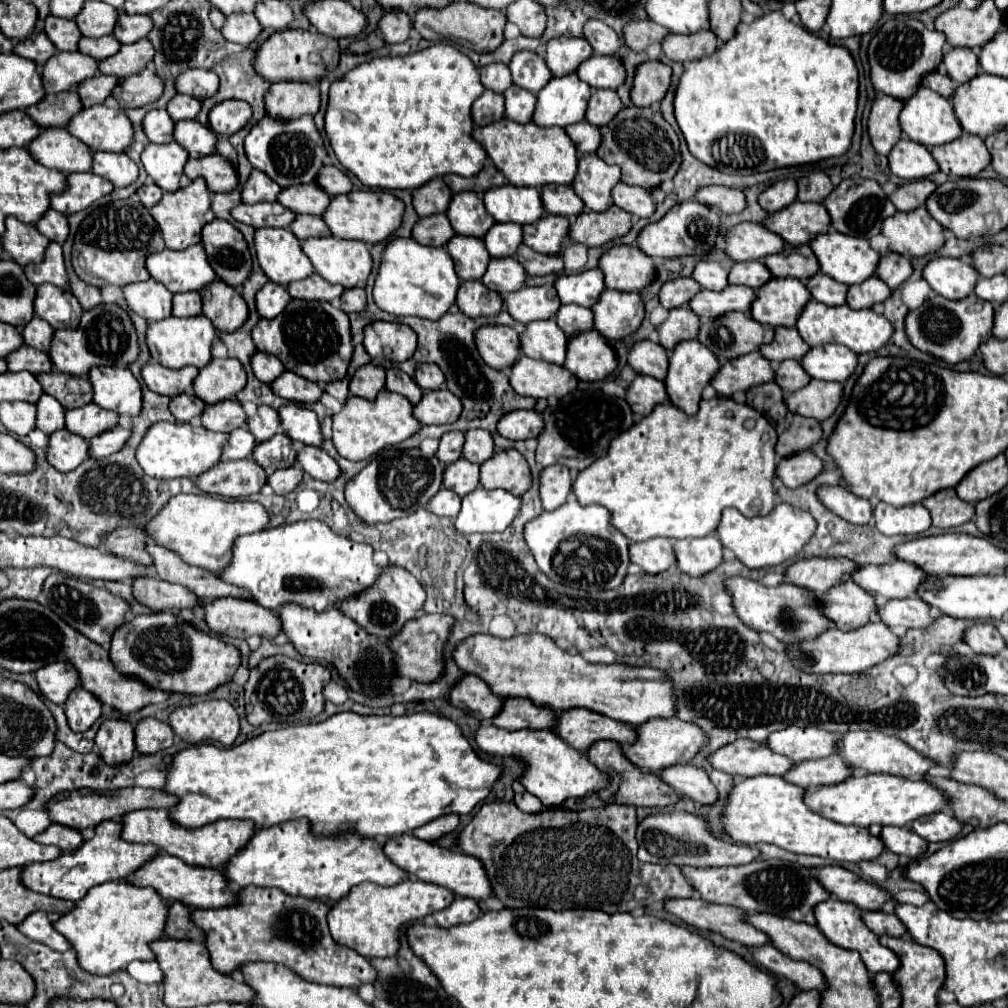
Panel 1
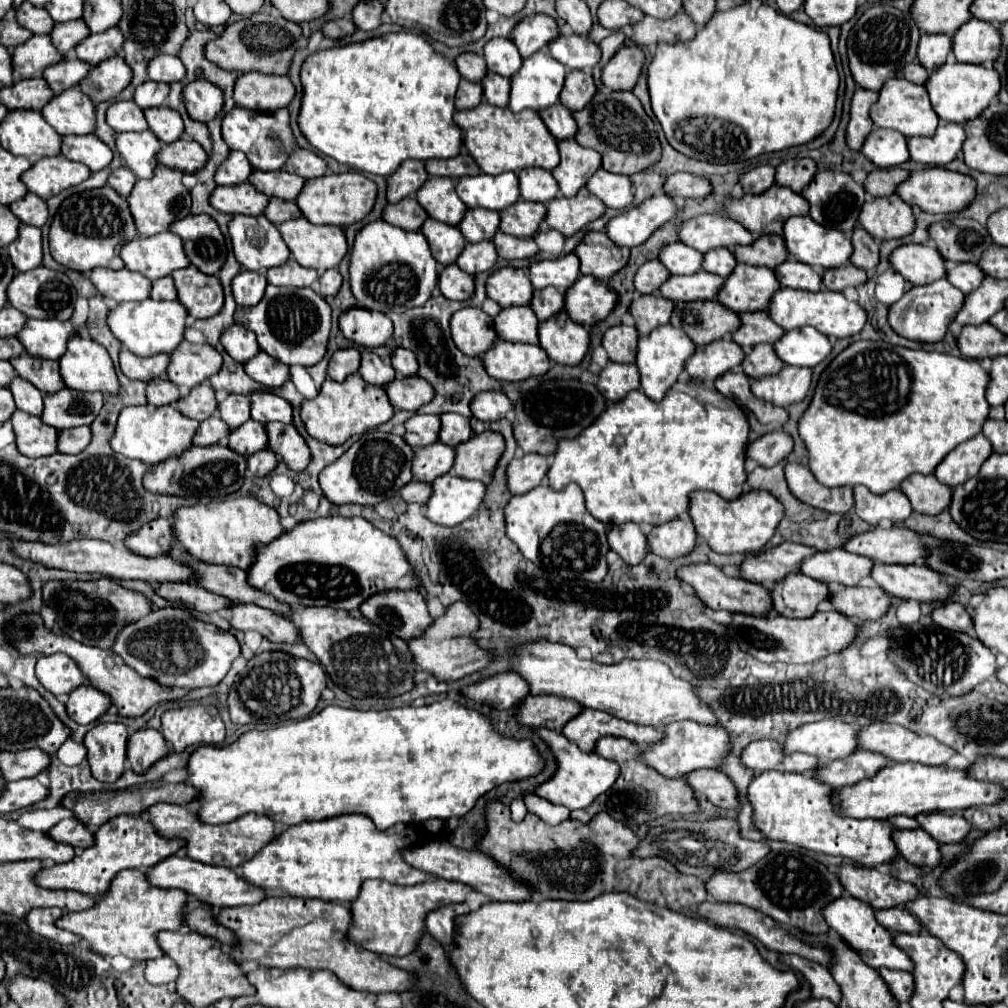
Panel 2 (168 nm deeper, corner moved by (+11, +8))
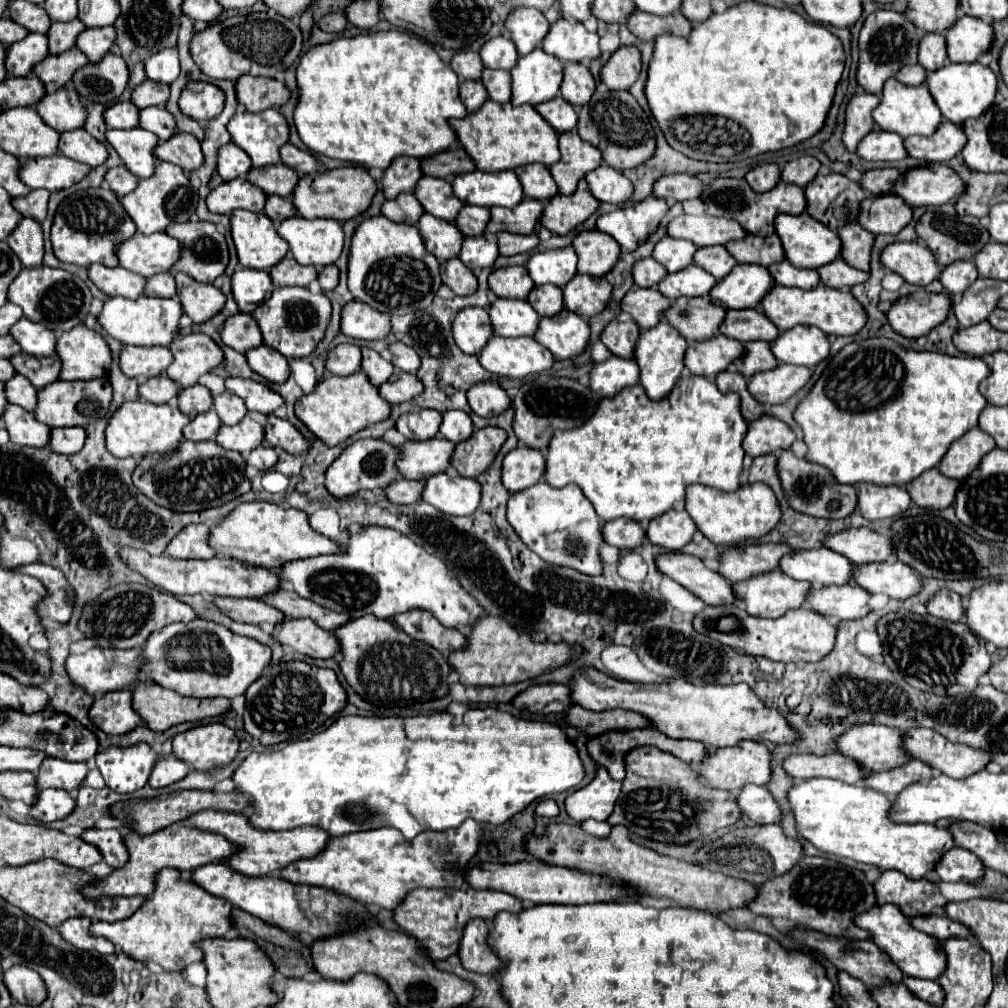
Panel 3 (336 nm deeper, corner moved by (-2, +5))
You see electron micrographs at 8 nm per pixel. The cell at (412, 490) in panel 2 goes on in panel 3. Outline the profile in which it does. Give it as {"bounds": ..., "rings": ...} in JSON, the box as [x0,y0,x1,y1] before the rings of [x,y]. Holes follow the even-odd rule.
{"bounds":[384,478,424,504],"rings":[[[396,478],[394,482],[390,482],[384,488],[384,494],[386,494],[386,498],[390,502],[396,502],[396,504],[412,504],[412,502],[420,500],[420,490],[422,488],[424,488],[424,482]]]}

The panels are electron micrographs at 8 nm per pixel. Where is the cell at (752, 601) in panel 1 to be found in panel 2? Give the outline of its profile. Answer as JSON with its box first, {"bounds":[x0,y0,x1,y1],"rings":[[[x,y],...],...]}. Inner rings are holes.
{"bounds":[679,563,775,617],"rings":[[[699,563],[699,565],[689,565],[679,569],[679,579],[685,581],[695,589],[699,599],[711,607],[711,609],[727,609],[733,613],[743,613],[743,615],[753,615],[753,617],[767,617],[775,613],[771,591],[759,583],[751,583],[745,579],[735,579],[727,577],[717,565],[713,563]]]}

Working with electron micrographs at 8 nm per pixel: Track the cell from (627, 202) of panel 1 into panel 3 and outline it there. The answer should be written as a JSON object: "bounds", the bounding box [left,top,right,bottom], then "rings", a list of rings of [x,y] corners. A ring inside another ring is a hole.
{"bounds":[586,164,634,204],"rings":[[[602,164],[596,170],[588,172],[586,176],[590,194],[600,200],[600,202],[610,202],[610,204],[624,204],[630,200],[634,186],[632,182],[618,170]]]}

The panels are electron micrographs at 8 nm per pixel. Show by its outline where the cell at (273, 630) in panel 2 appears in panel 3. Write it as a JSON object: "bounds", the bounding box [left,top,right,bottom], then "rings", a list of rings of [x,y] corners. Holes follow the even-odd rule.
{"bounds":[274,620,340,658],"rings":[[[286,620],[276,626],[274,638],[310,658],[332,658],[340,650],[336,634],[322,630],[312,620]]]}

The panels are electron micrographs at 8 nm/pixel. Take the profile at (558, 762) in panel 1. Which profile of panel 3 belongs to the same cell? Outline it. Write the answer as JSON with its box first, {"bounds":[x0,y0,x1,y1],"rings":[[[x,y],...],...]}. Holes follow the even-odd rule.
{"bounds":[566,766,620,822],"rings":[[[598,766],[596,778],[566,798],[566,812],[574,822],[584,820],[606,820],[620,796],[620,784],[610,778],[606,768]]]}

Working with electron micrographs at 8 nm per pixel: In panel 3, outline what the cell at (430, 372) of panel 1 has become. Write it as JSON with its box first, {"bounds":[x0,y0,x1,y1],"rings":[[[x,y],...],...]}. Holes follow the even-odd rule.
{"bounds":[388,342,420,374],"rings":[[[394,342],[394,344],[388,346],[388,350],[390,350],[390,354],[392,354],[392,364],[394,364],[396,368],[400,368],[400,370],[404,370],[404,372],[410,372],[410,374],[414,374],[414,372],[420,368],[420,358],[418,358],[418,354],[416,354],[412,348],[408,348],[406,344]]]}

